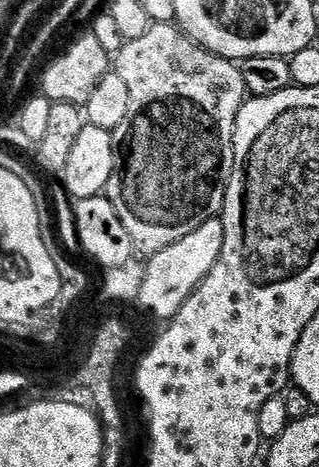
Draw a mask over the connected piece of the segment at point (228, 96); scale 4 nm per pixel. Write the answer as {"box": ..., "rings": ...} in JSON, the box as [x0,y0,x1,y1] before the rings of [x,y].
{"box":[105,22,249,257],"rings":[[[174,22],[152,23],[142,37],[126,40],[122,49],[113,56],[114,74],[119,75],[121,81],[125,81],[125,85],[129,88],[129,113],[125,113],[125,121],[121,121],[121,125],[117,125],[117,129],[111,132],[113,173],[107,182],[105,194],[108,201],[113,205],[113,209],[117,209],[117,217],[121,217],[121,225],[125,225],[125,229],[129,232],[132,248],[138,254],[140,251],[143,257],[161,253],[161,249],[169,249],[169,245],[181,241],[183,237],[189,236],[189,233],[193,233],[194,230],[197,230],[210,219],[216,218],[222,212],[227,182],[233,169],[233,137],[237,125],[237,113],[249,98],[239,68],[238,62],[215,55],[211,51],[205,50],[200,43],[192,41],[183,32],[183,28]]]}

